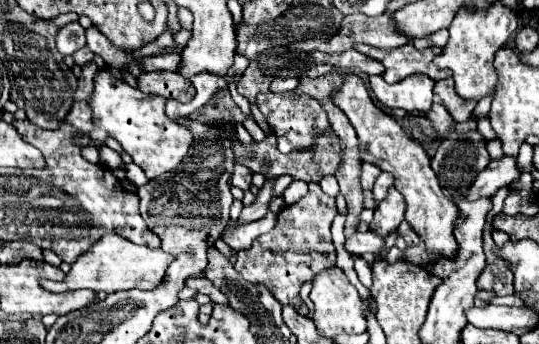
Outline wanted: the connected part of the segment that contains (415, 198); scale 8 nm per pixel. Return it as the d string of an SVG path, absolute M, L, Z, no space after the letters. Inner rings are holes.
M357 74L343 76L341 88L335 90L331 98L347 114L353 128L357 130L361 162L375 164L383 172L395 176L395 188L403 194L407 204L405 220L409 222L413 232L417 232L419 238L425 242L427 252L435 254L437 258L453 258L453 254L457 254L457 240L453 238L453 228L455 220L459 218L459 208L451 198L443 194L425 150L415 140L411 140L391 116L387 116L373 104L363 80Z

